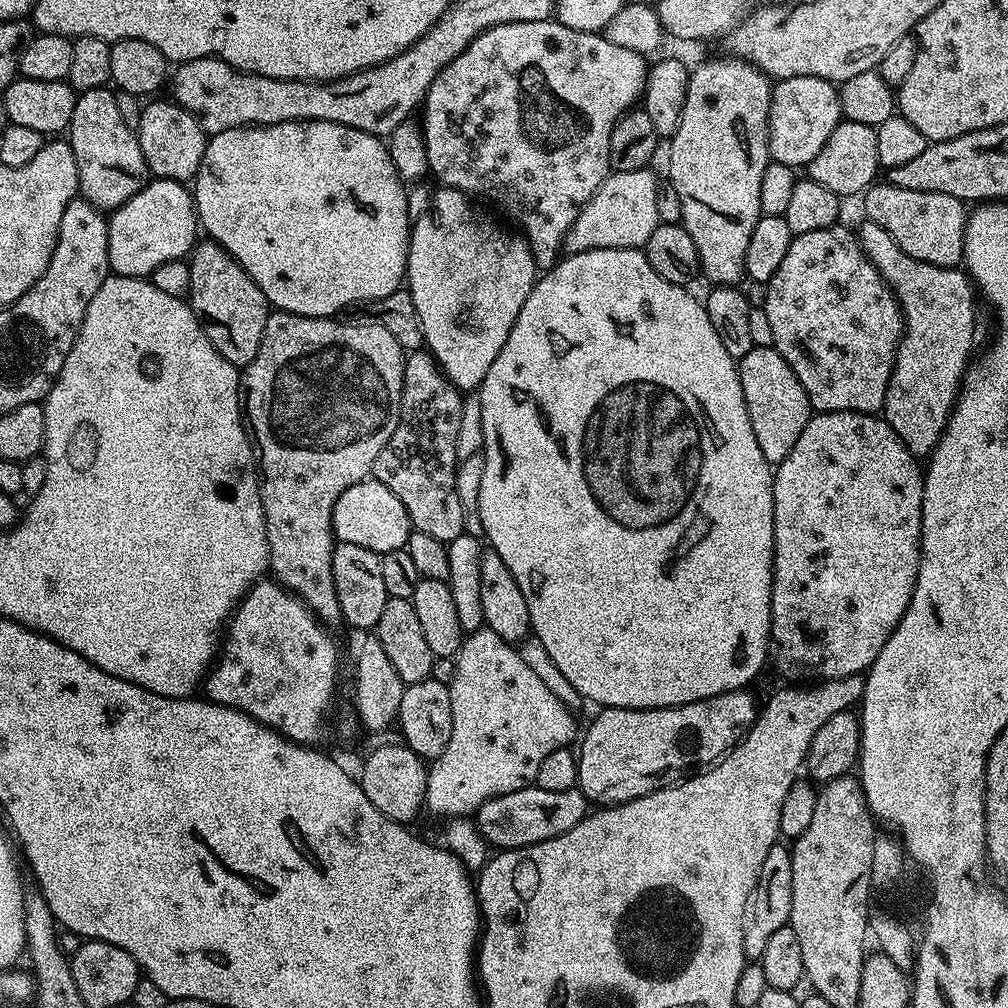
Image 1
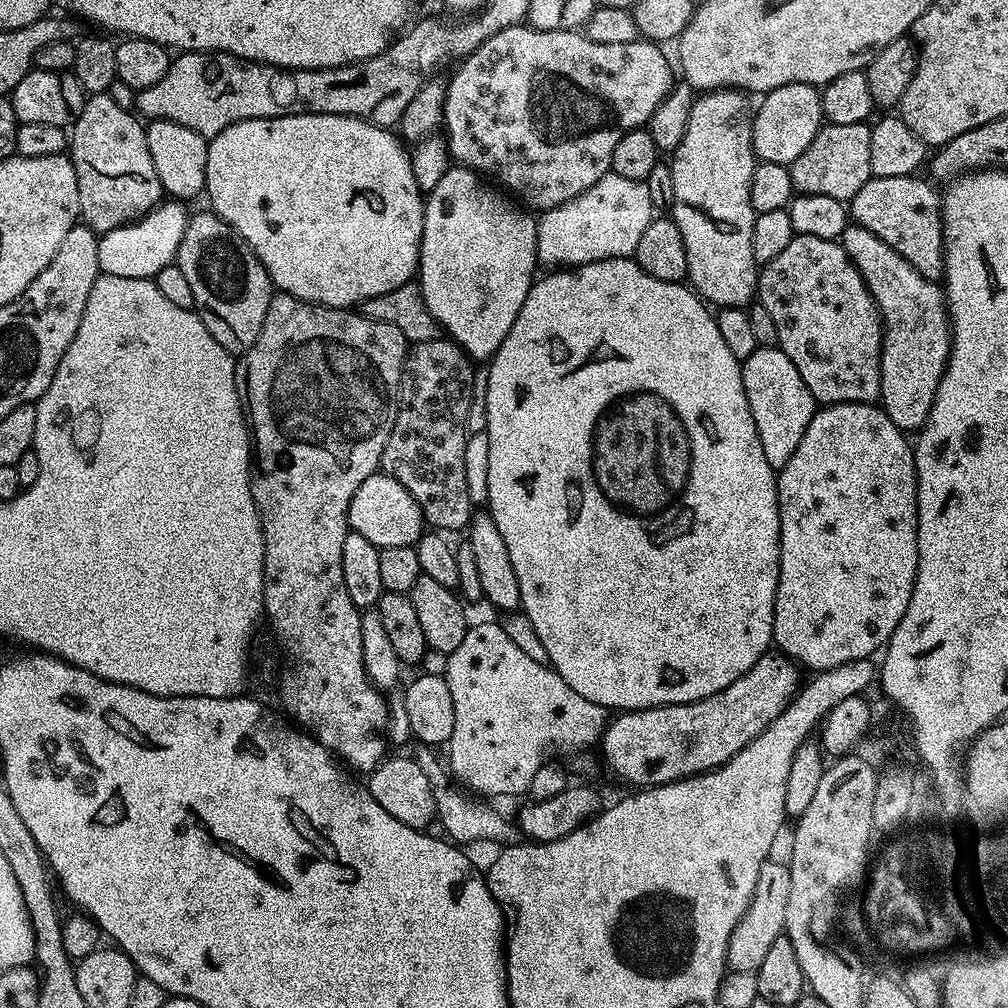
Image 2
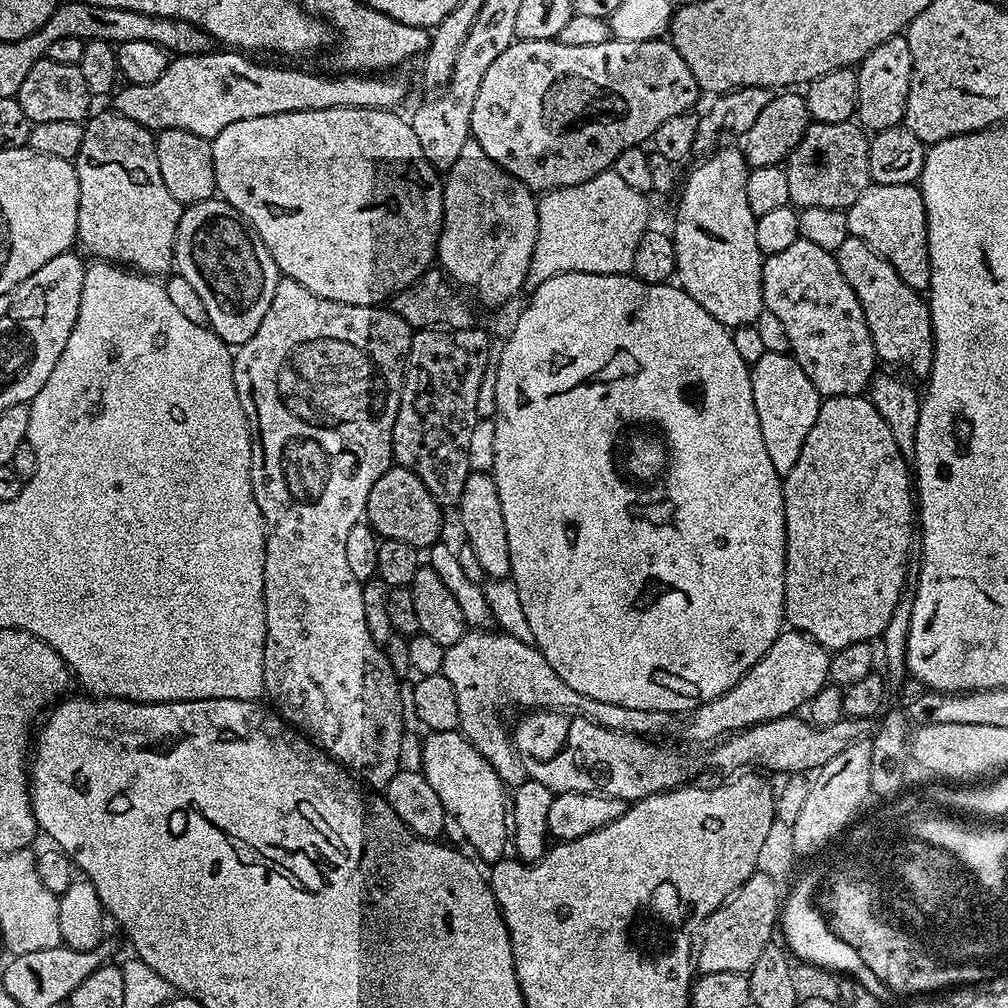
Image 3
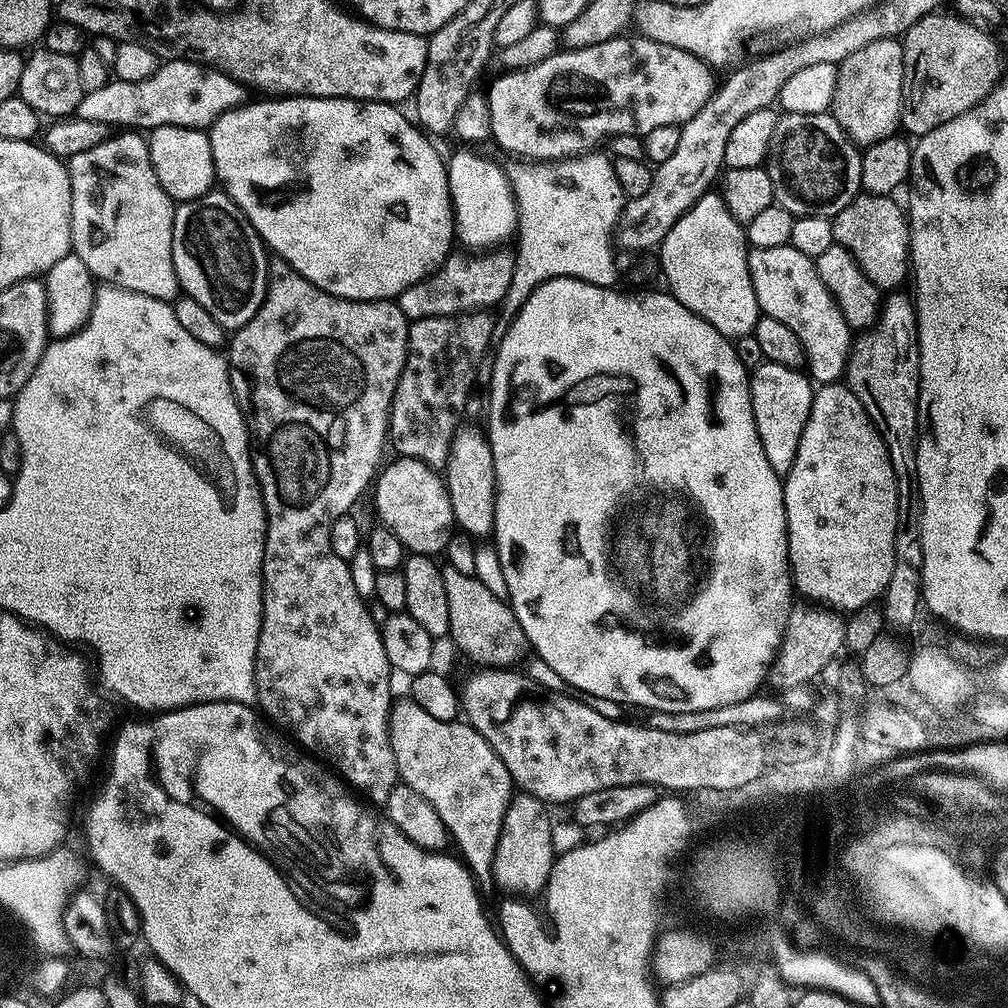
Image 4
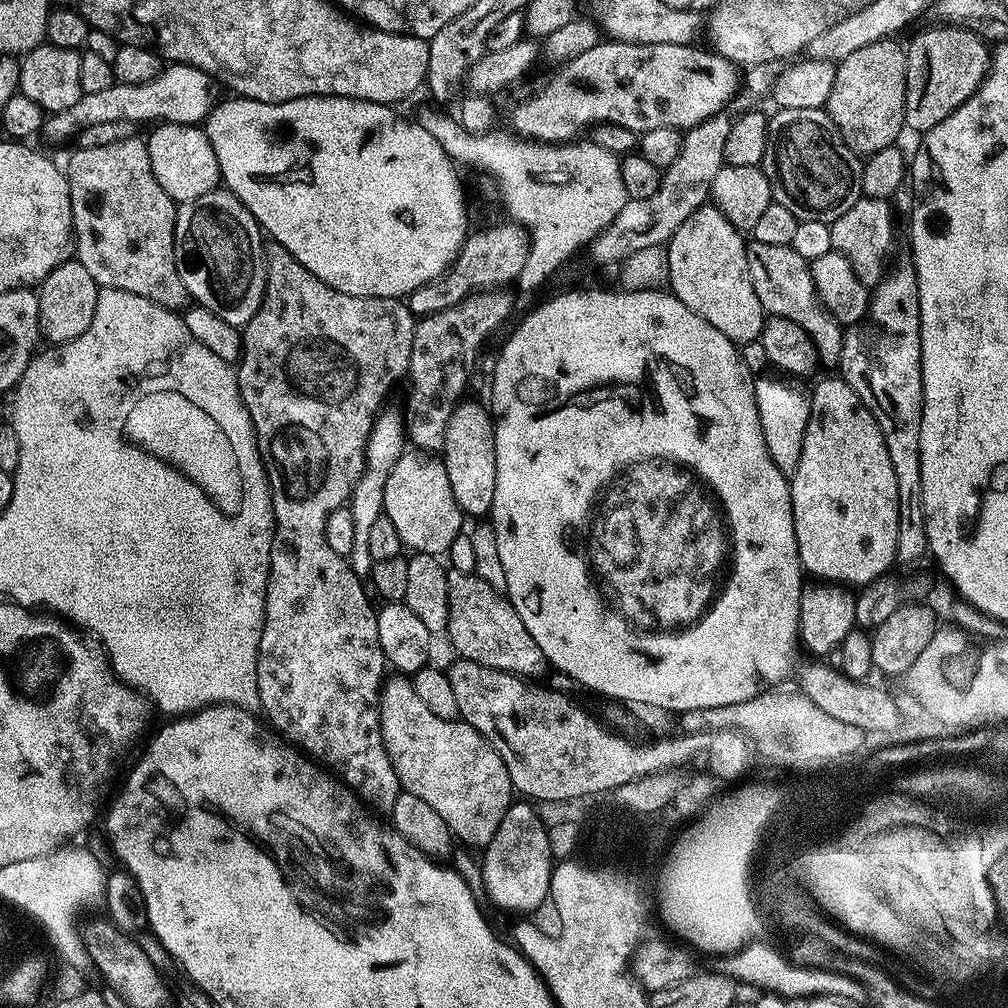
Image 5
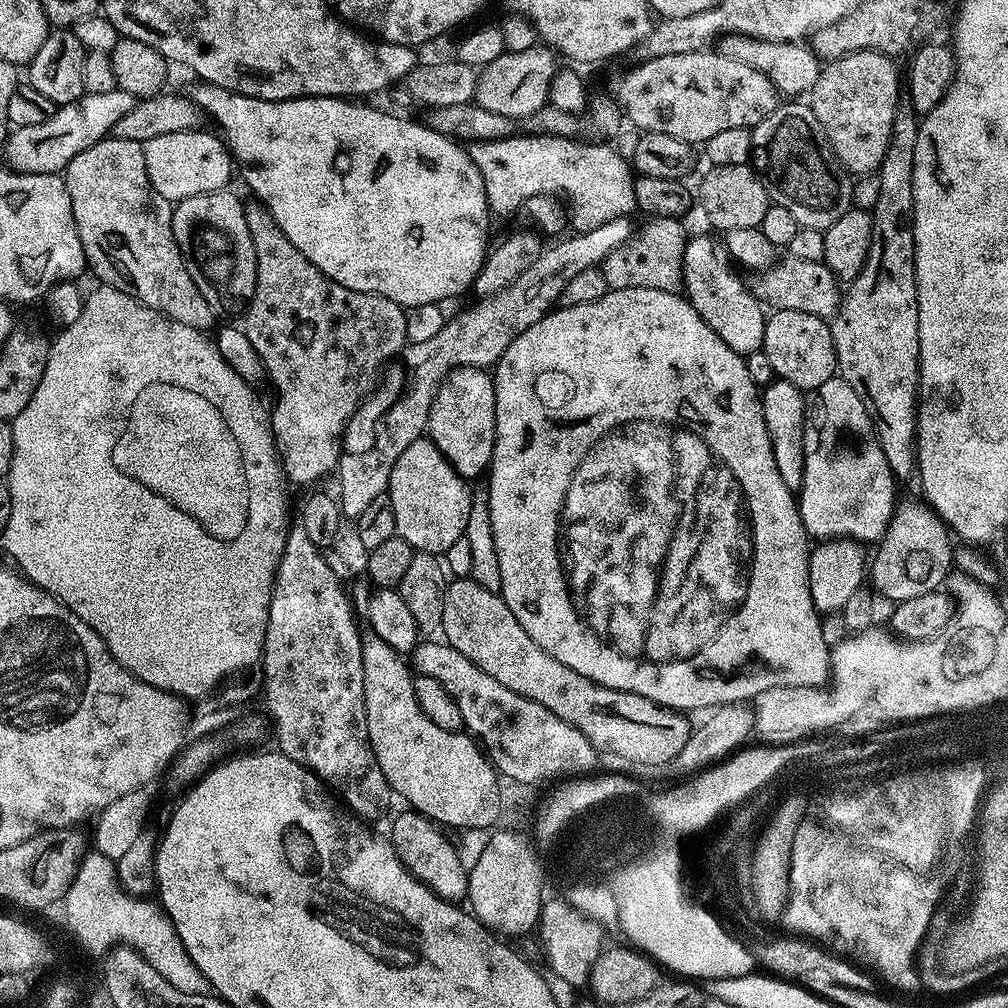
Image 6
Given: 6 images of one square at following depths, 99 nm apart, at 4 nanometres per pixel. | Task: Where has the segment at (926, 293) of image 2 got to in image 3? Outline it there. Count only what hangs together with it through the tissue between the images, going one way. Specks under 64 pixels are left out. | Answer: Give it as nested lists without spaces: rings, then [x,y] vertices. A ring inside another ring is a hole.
[[[849,236],[834,253],[842,278],[854,292],[866,326],[872,335],[876,355],[888,364],[901,364],[920,378],[927,377],[932,365],[932,323],[925,297],[898,278],[894,266],[886,262],[866,242]]]

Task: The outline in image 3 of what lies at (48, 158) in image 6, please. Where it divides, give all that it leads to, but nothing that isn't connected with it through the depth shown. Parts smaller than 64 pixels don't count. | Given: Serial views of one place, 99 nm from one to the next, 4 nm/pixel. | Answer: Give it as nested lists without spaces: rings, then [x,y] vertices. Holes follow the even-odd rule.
[[[209,50],[202,56],[176,56],[168,65],[168,69],[162,74],[162,78],[157,78],[155,82],[146,82],[145,84],[125,83],[123,86],[115,89],[114,95],[111,97],[111,107],[118,114],[122,114],[126,118],[130,118],[134,122],[138,122],[143,128],[153,130],[163,130],[173,128],[174,130],[190,130],[190,134],[198,134],[203,140],[213,141],[222,130],[226,130],[226,126],[230,126],[239,120],[246,118],[260,118],[269,116],[270,114],[284,114],[286,112],[297,112],[298,110],[320,110],[322,108],[345,108],[346,106],[354,106],[355,108],[386,108],[395,109],[395,104],[400,104],[407,94],[408,88],[404,85],[404,80],[400,74],[335,74],[336,76],[323,76],[320,72],[303,72],[300,68],[271,68],[268,64],[255,64],[252,60],[247,60],[247,55],[239,54],[234,50],[220,50],[224,52],[215,52]]]

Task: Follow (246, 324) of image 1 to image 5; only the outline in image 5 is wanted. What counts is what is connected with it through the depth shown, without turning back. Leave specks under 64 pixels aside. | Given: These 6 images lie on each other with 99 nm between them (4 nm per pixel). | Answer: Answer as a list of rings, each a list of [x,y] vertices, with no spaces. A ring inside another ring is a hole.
[[[217,190],[183,201],[176,210],[176,265],[189,297],[226,322],[248,324],[264,297],[264,244],[260,236],[260,225],[232,192]]]

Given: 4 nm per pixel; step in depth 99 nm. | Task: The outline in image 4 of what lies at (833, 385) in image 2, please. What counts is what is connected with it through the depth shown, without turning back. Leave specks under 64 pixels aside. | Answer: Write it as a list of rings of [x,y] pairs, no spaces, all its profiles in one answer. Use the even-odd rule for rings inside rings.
[[[791,243],[770,246],[769,248],[749,247],[748,269],[761,313],[770,318],[778,318],[778,322],[782,322],[782,326],[788,326],[798,338],[804,351],[807,375],[817,385],[837,383],[845,375],[848,366],[848,353],[852,351],[854,332],[848,327],[842,310],[837,306],[830,290],[826,288],[826,282],[822,282],[816,269],[815,259],[802,254],[802,250],[793,248]]]

